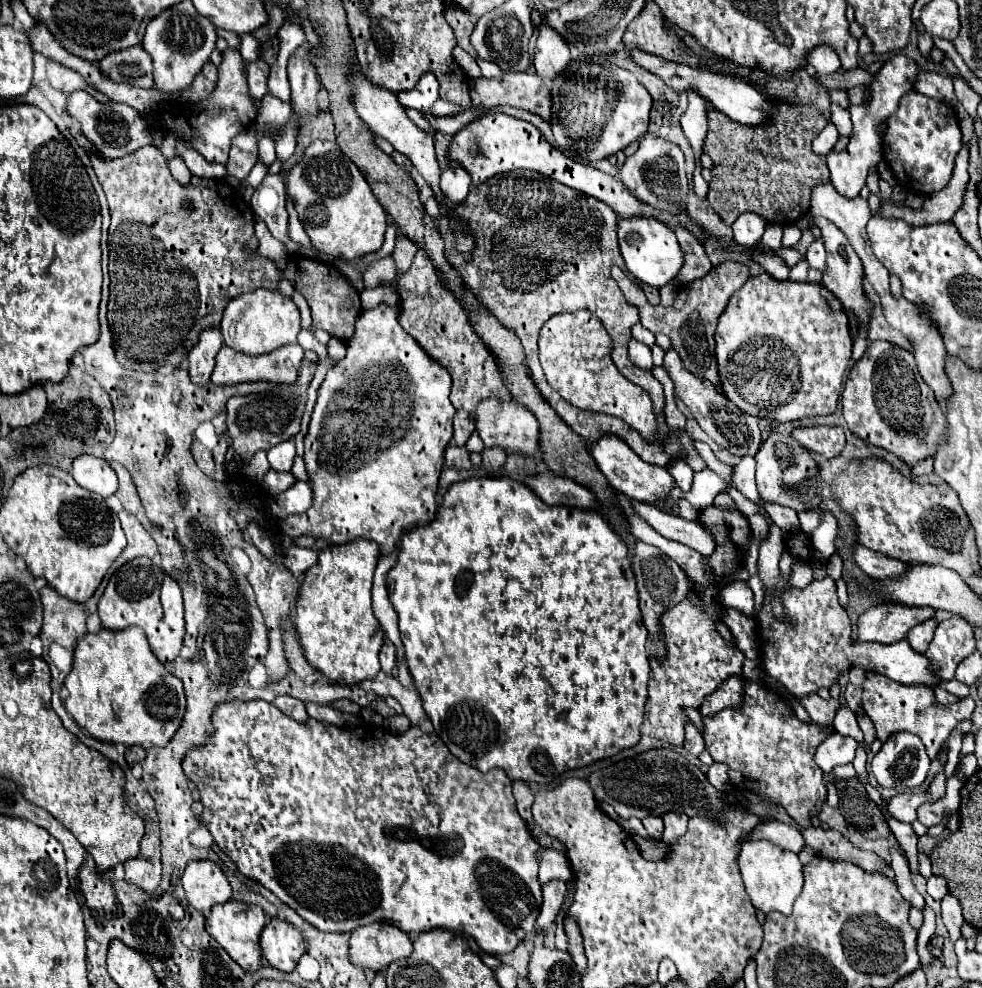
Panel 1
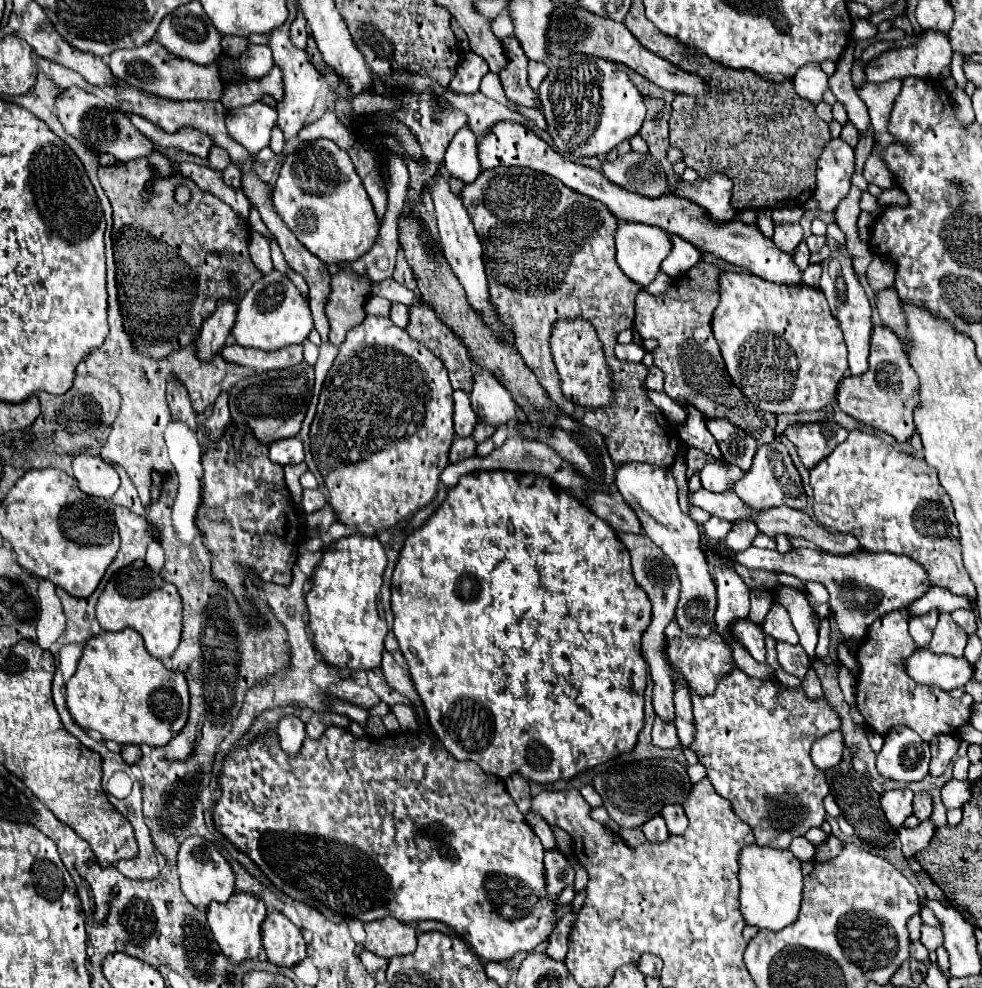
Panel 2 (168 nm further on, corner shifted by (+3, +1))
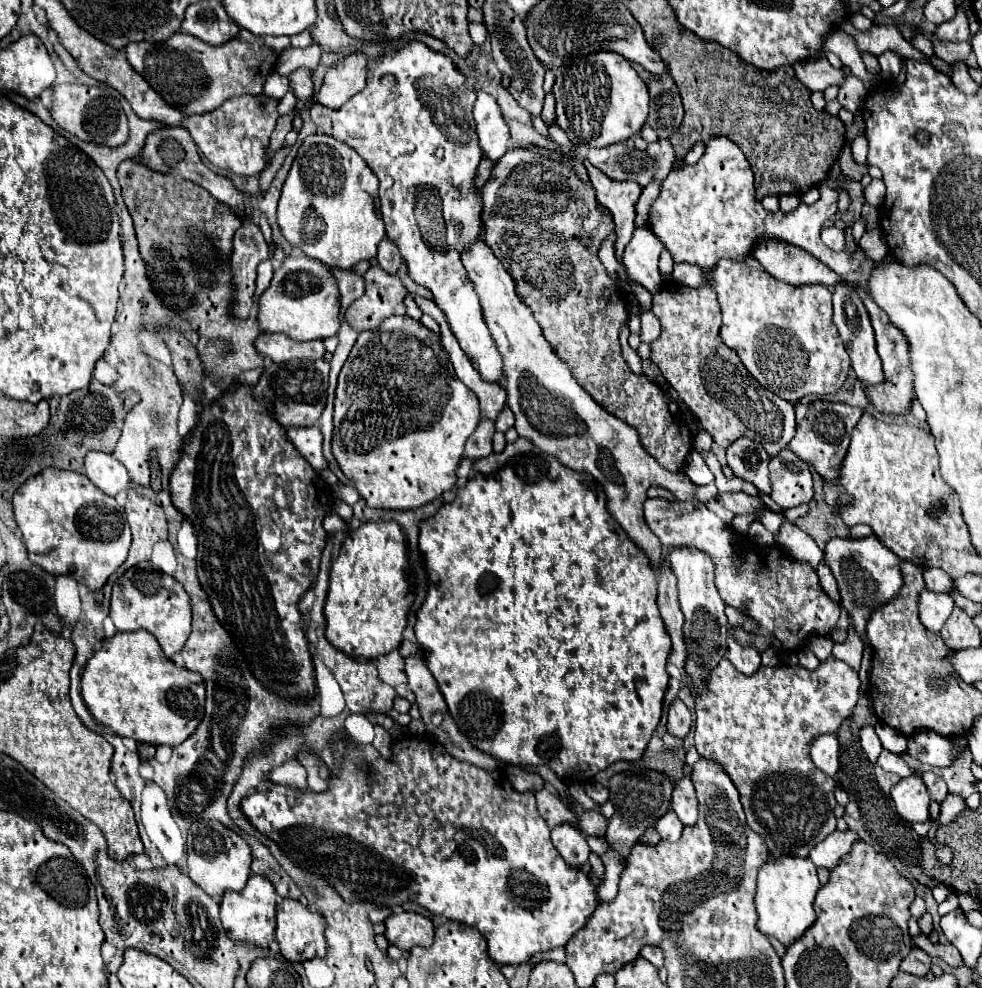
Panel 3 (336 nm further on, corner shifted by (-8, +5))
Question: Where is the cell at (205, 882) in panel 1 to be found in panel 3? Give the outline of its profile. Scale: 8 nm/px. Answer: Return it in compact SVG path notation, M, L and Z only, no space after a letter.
M195 821L187 831L187 855L189 855L189 877L211 897L221 897L227 889L241 891L251 875L251 847L249 843L227 829L223 823L211 821Z

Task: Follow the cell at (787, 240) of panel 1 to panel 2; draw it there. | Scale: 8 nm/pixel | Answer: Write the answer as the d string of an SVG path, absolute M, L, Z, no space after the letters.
M782 223L782 225L776 225L772 241L776 243L776 247L780 247L782 251L792 255L794 249L798 247L798 243L802 241L802 227L800 227L800 223L792 223L792 225Z

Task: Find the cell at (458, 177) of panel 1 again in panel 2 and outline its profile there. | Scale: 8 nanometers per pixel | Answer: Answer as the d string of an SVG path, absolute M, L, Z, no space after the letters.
M462 127L450 141L446 155L444 155L444 169L450 177L460 179L462 183L476 181L480 173L476 135L468 127Z

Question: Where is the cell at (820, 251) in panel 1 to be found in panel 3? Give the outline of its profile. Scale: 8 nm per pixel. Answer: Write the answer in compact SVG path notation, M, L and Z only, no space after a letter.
M823 227L821 229L821 239L827 247L831 247L833 251L843 251L845 249L845 235L841 229L837 227Z

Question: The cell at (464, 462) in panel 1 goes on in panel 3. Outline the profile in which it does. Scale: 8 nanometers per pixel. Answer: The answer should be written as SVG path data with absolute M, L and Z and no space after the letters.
M481 419L475 433L465 443L465 457L469 459L483 459L493 453L491 437L495 433L495 423L491 419Z

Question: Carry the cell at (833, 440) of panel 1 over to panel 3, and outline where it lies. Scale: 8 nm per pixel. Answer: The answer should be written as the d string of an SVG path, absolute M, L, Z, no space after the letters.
M825 399L811 401L809 405L795 403L797 431L795 431L795 437L789 443L789 449L795 455L799 455L805 463L809 463L823 477L823 481L827 481L827 483L839 483L839 463L843 463L843 455L847 455L847 447L849 447L849 441L851 441L851 431L857 425L861 413L863 411L857 409L857 407L853 407L853 405L847 405L847 403L831 403L831 401L825 401Z

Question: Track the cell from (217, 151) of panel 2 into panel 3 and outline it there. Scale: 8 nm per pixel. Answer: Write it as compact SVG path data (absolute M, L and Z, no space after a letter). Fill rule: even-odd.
M265 93L253 97L253 95L243 95L237 99L229 99L215 111L203 115L193 114L183 123L181 127L191 133L195 144L199 150L219 169L229 169L237 175L251 177L261 173L267 167L267 147L269 147L269 137L275 129L277 123L277 99L267 97ZM232 111L259 111L252 113L251 117L243 117Z

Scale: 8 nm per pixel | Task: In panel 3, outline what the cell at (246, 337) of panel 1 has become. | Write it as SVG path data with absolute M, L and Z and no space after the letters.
M305 255L287 257L275 269L269 289L261 295L259 323L263 331L283 333L295 341L327 339L337 335L341 325L339 287L335 287L335 277L329 267Z

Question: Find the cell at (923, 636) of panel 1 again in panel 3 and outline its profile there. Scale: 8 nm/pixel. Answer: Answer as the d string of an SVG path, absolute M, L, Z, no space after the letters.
M923 589L919 593L919 619L929 631L941 631L943 623L953 611L953 601L945 593Z

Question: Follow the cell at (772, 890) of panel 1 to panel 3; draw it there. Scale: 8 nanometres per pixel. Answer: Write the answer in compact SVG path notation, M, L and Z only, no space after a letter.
M779 857L769 859L757 877L757 915L759 915L759 931L765 935L771 935L779 939L785 947L789 947L793 941L797 941L815 921L813 901L819 891L819 879L817 869L811 863L811 859L797 859L797 857Z

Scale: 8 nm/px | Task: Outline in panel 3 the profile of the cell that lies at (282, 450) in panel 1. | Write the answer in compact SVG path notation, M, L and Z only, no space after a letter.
M289 427L287 435L313 469L327 469L327 461L321 453L323 433L319 427Z

